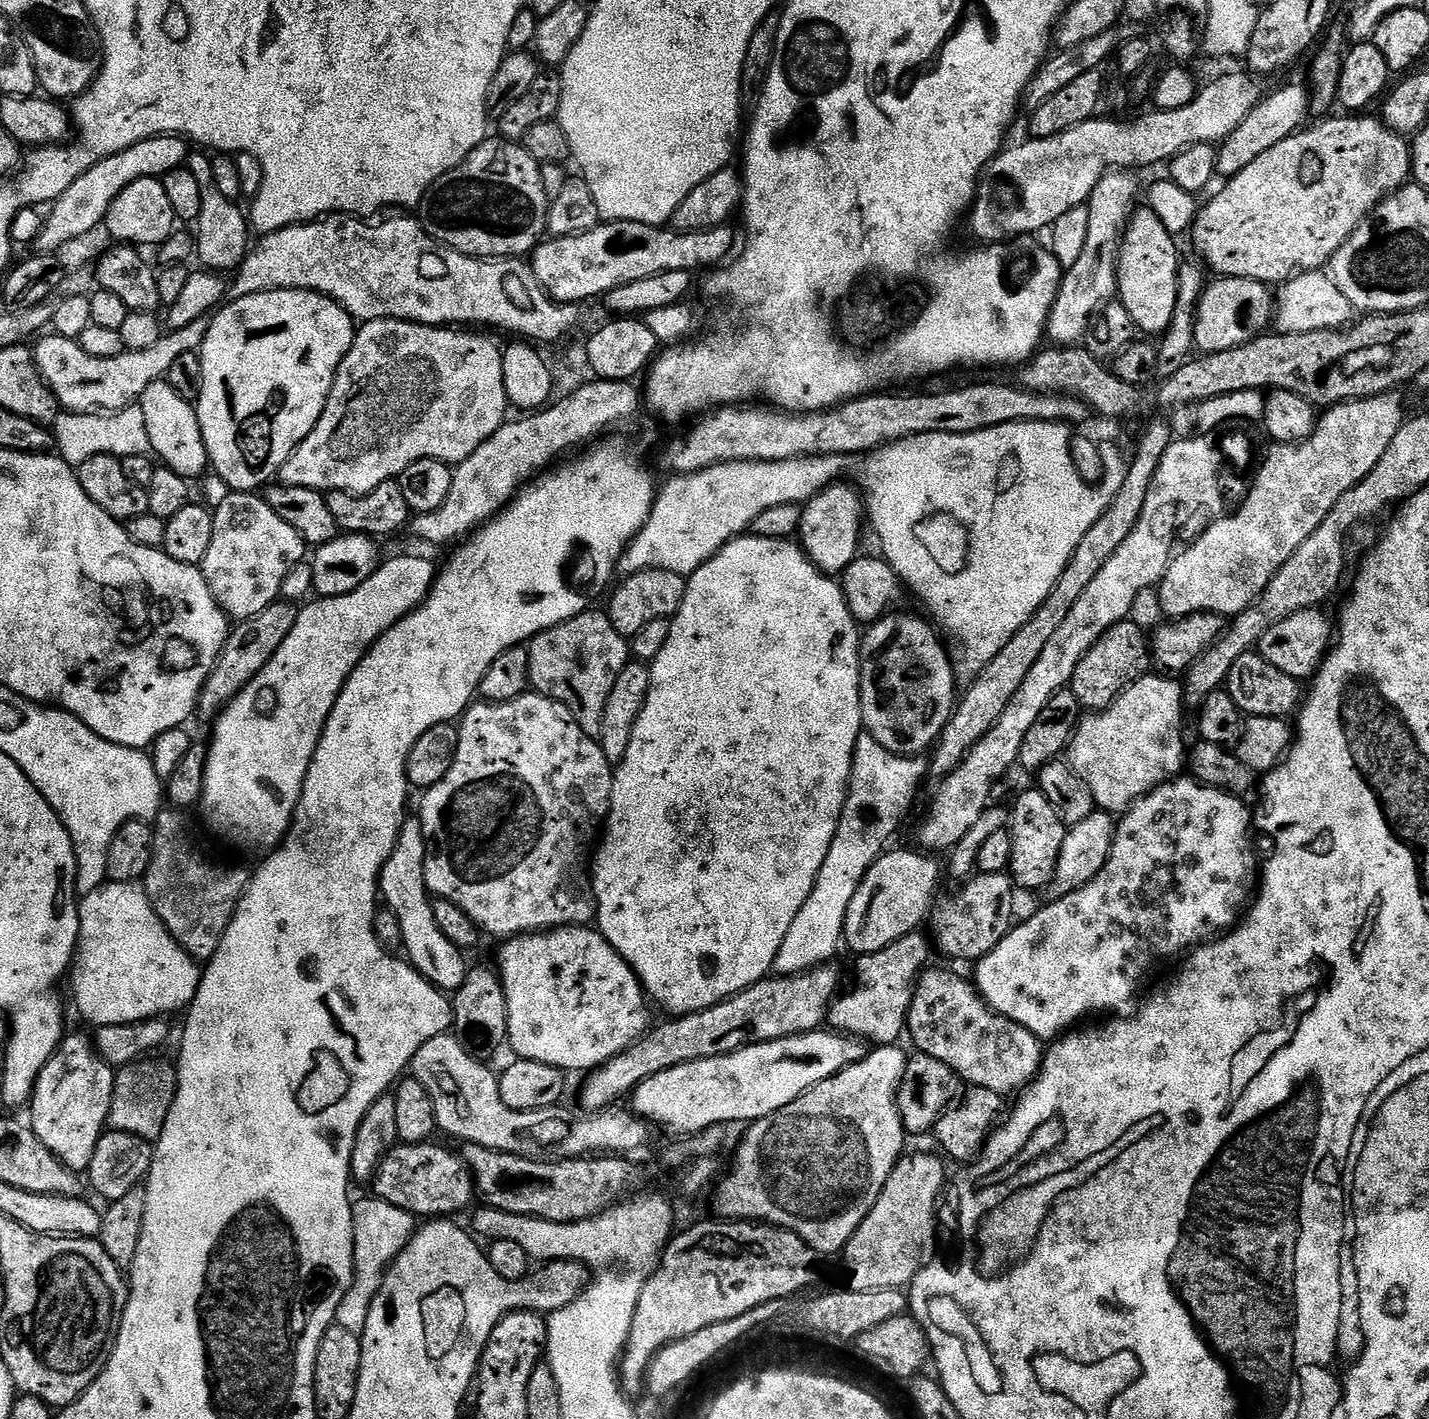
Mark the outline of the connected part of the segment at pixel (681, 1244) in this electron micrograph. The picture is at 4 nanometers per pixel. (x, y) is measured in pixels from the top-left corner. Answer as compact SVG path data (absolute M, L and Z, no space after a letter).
M763 1222L716 1223L720 1224L696 1224L681 1236L673 1235L651 1273L653 1276L644 1280L644 1288L634 1310L634 1322L618 1365L620 1386L625 1393L633 1394L645 1387L648 1364L655 1353L668 1344L695 1334L706 1326L738 1318L771 1299L792 1298L795 1292L811 1286L816 1276L818 1253L802 1238L798 1238L798 1234L787 1232L785 1228L773 1228Z

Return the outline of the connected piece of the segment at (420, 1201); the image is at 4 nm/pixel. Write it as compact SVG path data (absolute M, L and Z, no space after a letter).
M436 1142L397 1143L386 1154L370 1188L376 1191L375 1199L390 1202L390 1206L398 1206L417 1218L452 1218L455 1212L467 1213L473 1207L474 1177L467 1164L457 1153L455 1156L450 1149L439 1148Z

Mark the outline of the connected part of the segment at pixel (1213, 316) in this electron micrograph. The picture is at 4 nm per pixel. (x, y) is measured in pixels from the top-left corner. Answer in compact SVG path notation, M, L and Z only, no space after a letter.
M1233 276L1213 281L1205 287L1196 315L1196 348L1204 354L1242 346L1261 335L1274 320L1274 292L1269 285Z

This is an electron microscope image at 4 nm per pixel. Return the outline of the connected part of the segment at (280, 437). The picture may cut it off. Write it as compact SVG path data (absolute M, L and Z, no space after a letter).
M279 288L273 292L250 294L246 298L238 298L225 303L211 317L208 333L198 353L202 362L202 386L200 387L200 399L195 405L195 409L196 416L200 420L200 429L208 451L211 471L220 476L222 482L226 482L231 491L255 493L257 490L263 489L279 473L280 467L287 462L293 450L311 434L318 418L322 418L322 410L328 401L336 371L354 342L357 327L357 321L338 301L332 300L320 292L307 292L305 288Z

